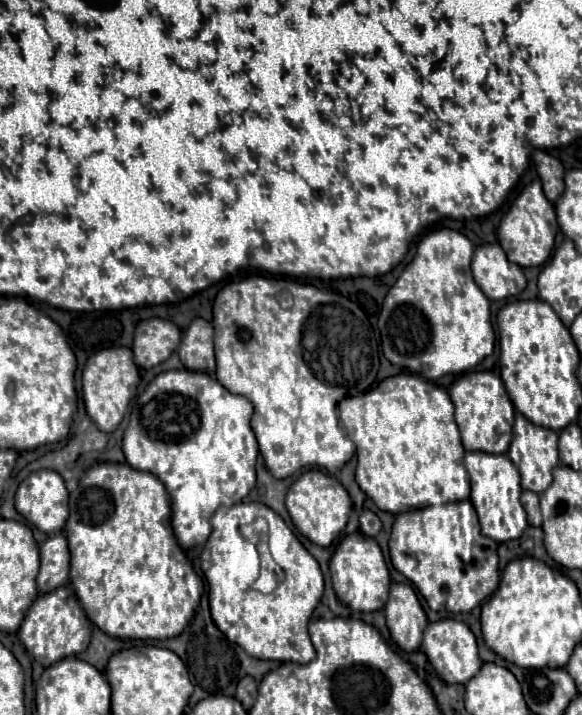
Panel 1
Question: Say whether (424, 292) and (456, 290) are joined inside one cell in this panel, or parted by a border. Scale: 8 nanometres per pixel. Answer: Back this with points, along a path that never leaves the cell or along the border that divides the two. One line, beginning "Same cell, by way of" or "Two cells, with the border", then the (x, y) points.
Same cell, by way of (421, 284), (431, 275), (453, 280), (458, 288)

